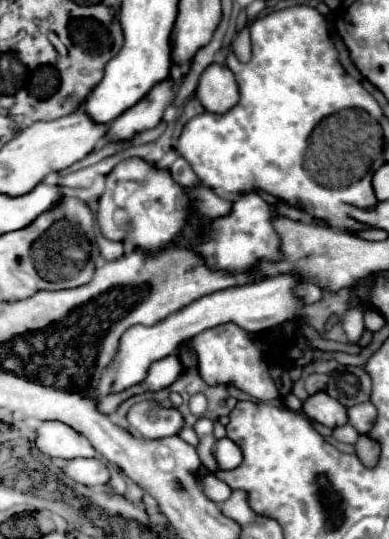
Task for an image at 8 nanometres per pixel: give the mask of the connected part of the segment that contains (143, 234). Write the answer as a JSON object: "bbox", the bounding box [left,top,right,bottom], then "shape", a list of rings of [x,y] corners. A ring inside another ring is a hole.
{"bbox":[96,158,192,252],"shape":[[[128,158],[108,174],[96,218],[104,238],[130,244],[142,252],[158,252],[166,246],[172,246],[178,236],[182,238],[190,214],[192,204],[188,190],[174,182],[170,170],[158,168],[142,158]]]}

